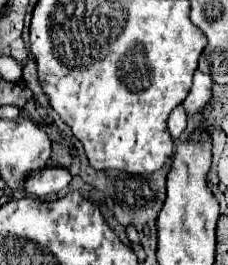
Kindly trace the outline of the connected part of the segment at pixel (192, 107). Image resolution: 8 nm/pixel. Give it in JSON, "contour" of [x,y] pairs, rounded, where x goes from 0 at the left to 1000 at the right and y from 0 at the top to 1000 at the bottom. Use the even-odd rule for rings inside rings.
{"contour":[[[860,264],[860,279],[851,279],[851,309],[842,309],[842,332],[833,332],[816,377],[798,385],[816,430],[860,430],[860,423],[877,423],[877,415],[912,392],[912,377],[930,370],[921,317],[930,317],[921,287],[904,287],[904,279],[886,279],[886,272]]]}

